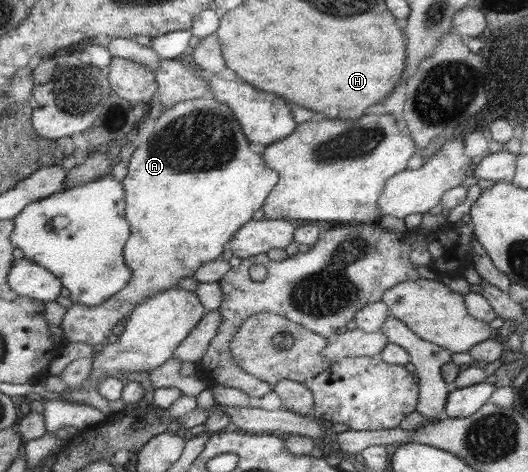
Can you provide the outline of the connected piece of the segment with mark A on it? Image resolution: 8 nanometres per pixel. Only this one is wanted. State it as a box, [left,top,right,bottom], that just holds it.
[61,94,280,349]

